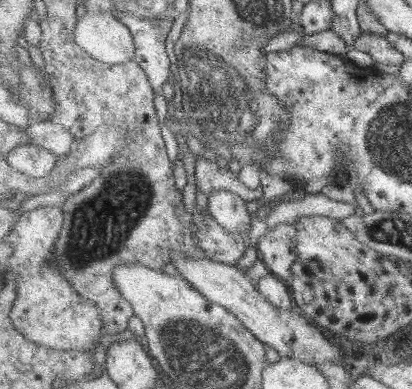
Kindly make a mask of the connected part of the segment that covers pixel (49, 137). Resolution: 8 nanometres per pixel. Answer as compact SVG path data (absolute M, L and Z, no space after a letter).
M50 121L35 124L31 128L31 140L33 144L45 148L58 156L65 156L75 144L75 134L70 128L61 123L51 123Z

